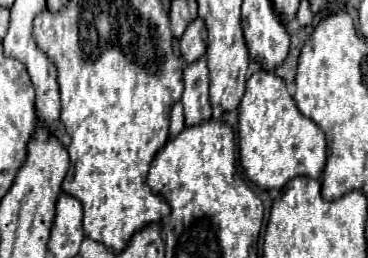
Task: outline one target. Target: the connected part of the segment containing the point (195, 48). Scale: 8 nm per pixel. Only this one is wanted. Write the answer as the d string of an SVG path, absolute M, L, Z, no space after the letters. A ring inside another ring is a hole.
M201 18L189 22L187 30L181 36L181 58L191 64L205 56L207 50L207 28Z

